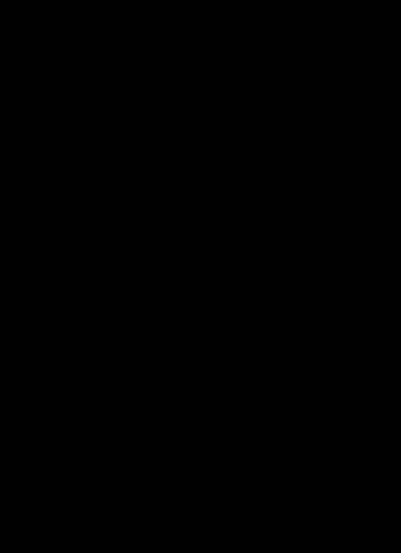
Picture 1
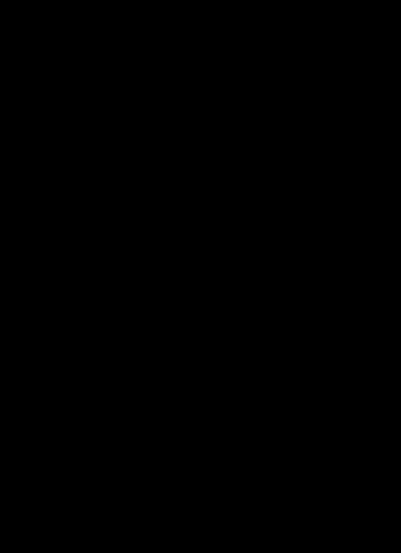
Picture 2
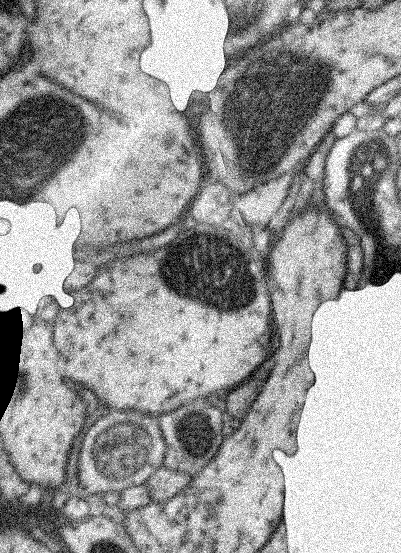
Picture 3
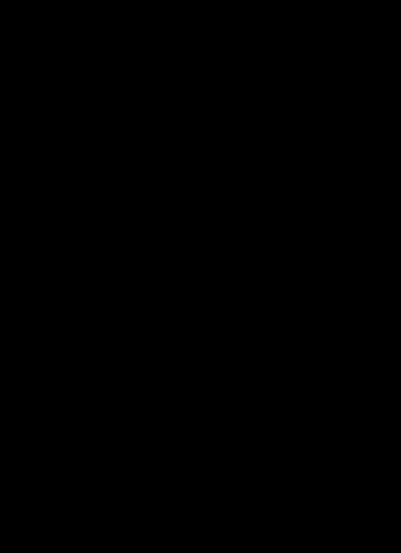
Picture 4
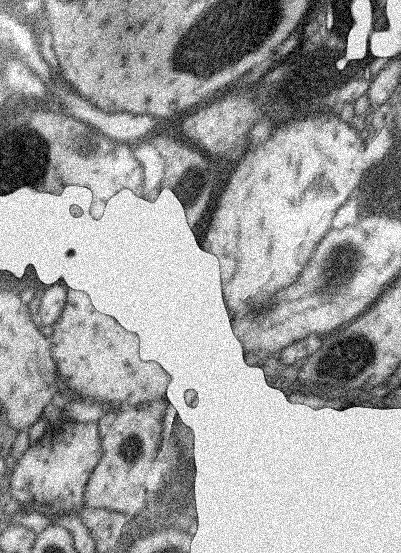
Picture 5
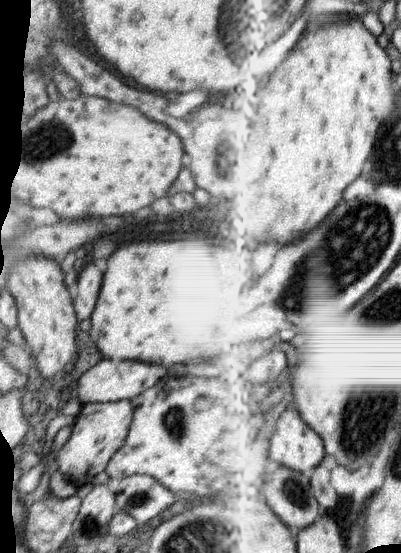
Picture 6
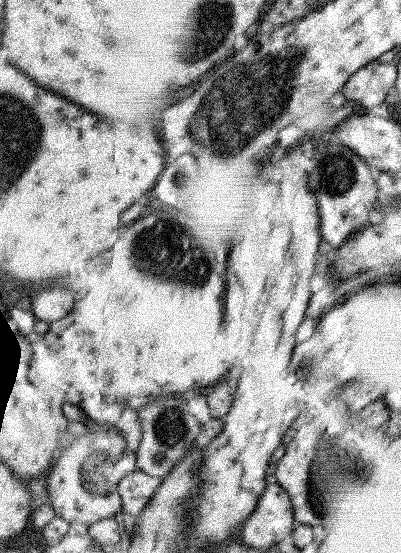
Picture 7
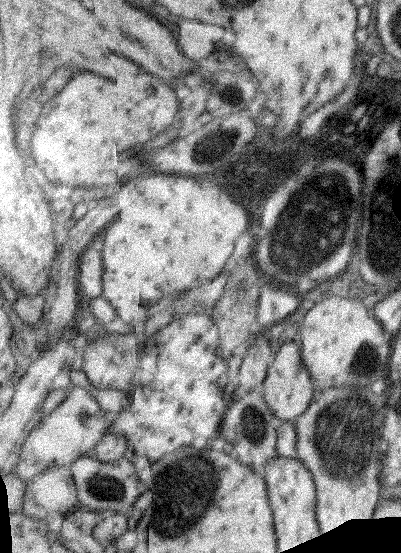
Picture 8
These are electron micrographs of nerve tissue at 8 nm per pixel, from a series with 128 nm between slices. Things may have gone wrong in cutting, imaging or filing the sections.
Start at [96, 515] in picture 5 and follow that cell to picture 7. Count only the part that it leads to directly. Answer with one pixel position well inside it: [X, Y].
[137, 490]

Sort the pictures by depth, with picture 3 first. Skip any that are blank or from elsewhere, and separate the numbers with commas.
3, 7, 5, 6, 8

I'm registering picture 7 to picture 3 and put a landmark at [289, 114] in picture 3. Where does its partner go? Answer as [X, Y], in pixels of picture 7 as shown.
[241, 129]

